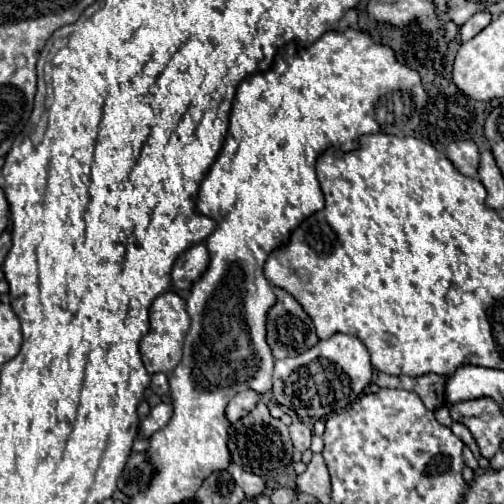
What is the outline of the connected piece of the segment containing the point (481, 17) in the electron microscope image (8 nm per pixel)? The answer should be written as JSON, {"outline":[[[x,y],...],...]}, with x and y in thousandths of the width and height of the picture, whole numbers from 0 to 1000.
{"outline":[[[964,20],[940,28],[925,48],[913,52],[913,75],[917,75],[917,83],[940,75],[940,71],[944,71],[952,60],[960,60],[972,44],[976,44],[976,32],[972,32]]]}

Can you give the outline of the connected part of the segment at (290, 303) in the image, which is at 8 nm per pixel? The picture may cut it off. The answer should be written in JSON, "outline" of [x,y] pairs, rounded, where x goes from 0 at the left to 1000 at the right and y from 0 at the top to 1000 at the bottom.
{"outline":[[[544,571],[548,603],[532,619],[532,687],[544,710],[587,706],[631,679],[623,639],[560,571]]]}

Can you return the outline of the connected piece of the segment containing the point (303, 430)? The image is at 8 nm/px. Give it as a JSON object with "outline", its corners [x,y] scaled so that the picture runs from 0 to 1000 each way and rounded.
{"outline":[[[603,837],[575,841],[575,869],[579,869],[579,881],[591,897],[607,897],[615,889],[615,865],[619,865],[619,853]]]}

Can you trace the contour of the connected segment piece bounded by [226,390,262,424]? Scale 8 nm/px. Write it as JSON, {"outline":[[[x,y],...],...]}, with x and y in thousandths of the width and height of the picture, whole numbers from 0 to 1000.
{"outline":[[[484,774],[484,778],[468,782],[468,786],[456,794],[452,810],[448,810],[452,833],[464,841],[464,837],[472,837],[476,829],[484,829],[484,821],[492,821],[492,817],[500,817],[500,813],[508,810],[508,798],[516,798],[516,790],[520,790],[520,786],[516,786],[512,778],[504,778],[504,774]]]}

